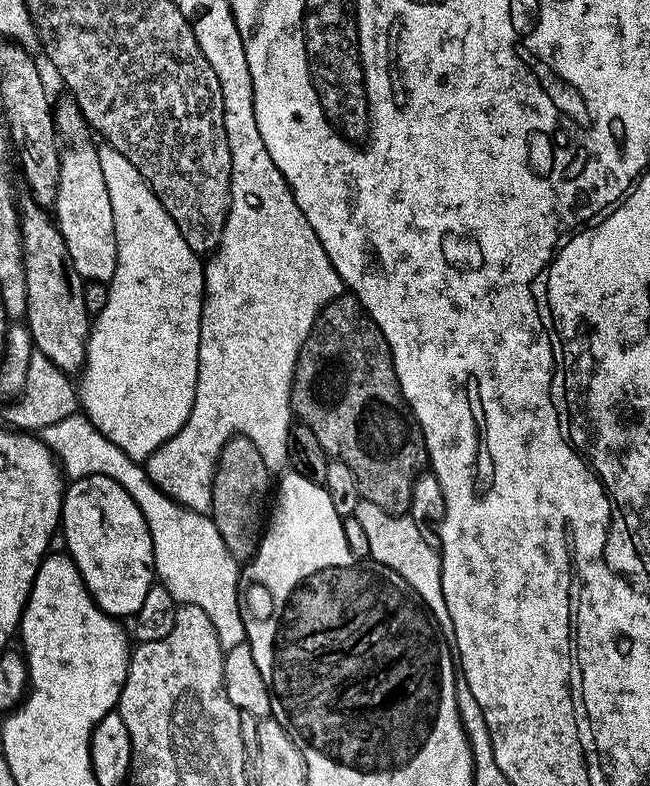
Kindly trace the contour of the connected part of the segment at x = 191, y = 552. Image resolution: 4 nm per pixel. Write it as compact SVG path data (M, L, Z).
M83 415L66 416L42 428L40 440L71 479L106 477L131 497L147 526L152 544L153 571L173 601L181 605L197 605L207 612L212 610L211 606L233 607L237 603L238 566L236 568L233 557L205 513L177 503L154 487L145 469L101 435Z

